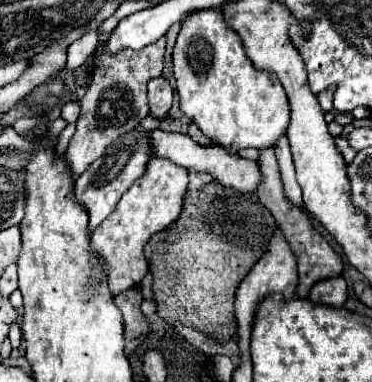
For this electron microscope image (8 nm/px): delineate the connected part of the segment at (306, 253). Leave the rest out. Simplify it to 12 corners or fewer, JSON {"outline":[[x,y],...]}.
{"outline":[[274,148],[260,150],[258,200],[298,260],[298,298],[340,276],[342,258],[284,198]]}

